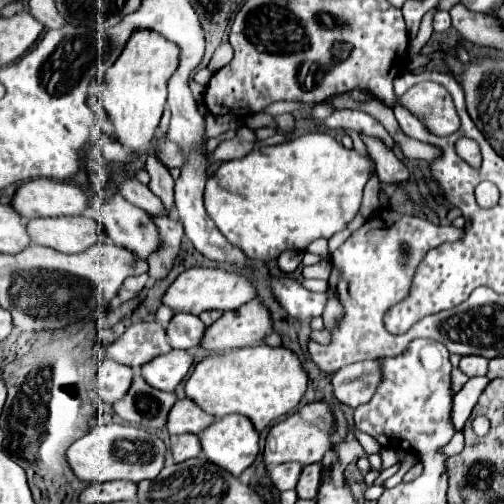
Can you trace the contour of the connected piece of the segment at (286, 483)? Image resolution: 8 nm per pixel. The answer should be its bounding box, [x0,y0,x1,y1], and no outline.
[269,462,303,492]

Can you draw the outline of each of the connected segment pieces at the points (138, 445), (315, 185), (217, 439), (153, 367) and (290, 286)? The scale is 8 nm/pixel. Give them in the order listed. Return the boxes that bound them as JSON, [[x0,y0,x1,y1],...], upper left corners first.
[[67,424,165,482],[205,132,375,262],[199,414,259,476],[141,350,193,390],[271,278,327,320]]

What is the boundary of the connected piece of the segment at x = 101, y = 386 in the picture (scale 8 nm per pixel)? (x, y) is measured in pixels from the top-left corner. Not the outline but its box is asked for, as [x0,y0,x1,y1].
[93,360,133,404]

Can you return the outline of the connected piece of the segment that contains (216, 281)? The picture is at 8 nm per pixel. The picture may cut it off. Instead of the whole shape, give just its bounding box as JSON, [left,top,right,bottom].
[163,268,257,314]

